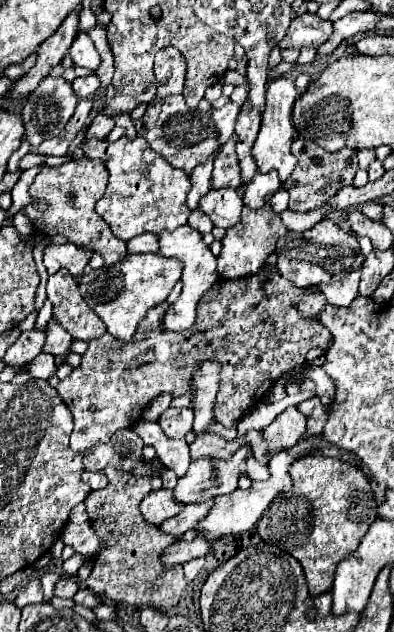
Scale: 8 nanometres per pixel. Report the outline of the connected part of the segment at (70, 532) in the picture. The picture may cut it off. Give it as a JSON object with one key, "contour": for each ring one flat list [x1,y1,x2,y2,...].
{"contour":[[68,523,64,527,60,539,62,539,64,545,74,547,74,551,80,553,80,555,84,555,86,559,90,559,92,555,96,555,98,545,100,545,100,539,94,535,94,531,90,529,88,523,80,523,80,525]]}

